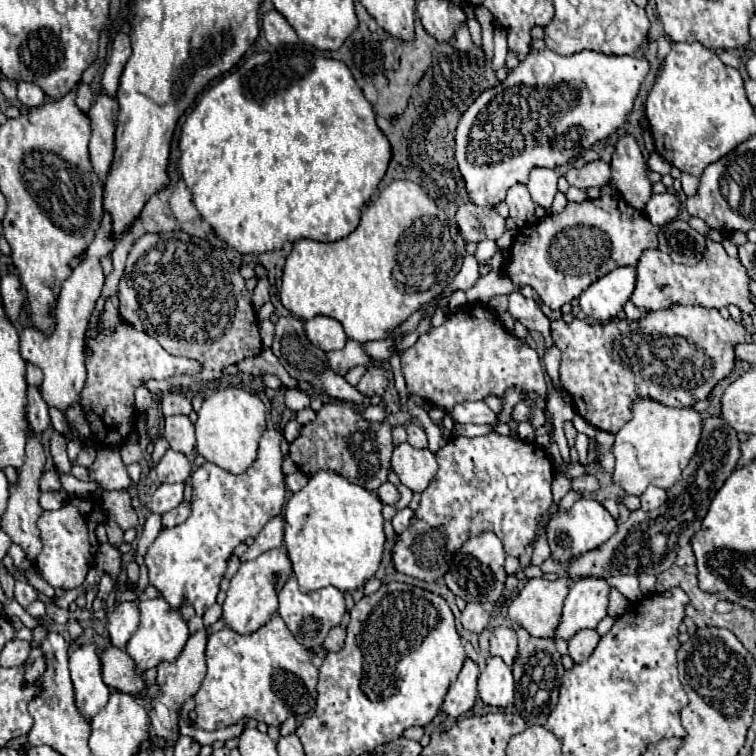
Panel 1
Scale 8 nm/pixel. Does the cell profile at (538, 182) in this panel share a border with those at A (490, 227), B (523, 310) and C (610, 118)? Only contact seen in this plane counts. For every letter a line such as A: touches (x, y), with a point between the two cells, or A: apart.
A: apart
B: apart
C: touches (538, 166)

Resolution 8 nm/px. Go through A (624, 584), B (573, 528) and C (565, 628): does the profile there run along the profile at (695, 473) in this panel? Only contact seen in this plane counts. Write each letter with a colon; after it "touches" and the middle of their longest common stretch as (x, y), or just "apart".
A: touches (622, 574)
B: touches (594, 547)
C: touches (589, 576)

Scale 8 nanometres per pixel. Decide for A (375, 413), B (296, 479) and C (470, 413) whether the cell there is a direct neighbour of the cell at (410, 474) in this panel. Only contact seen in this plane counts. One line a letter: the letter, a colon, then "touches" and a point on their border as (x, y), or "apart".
A: apart
B: apart
C: apart

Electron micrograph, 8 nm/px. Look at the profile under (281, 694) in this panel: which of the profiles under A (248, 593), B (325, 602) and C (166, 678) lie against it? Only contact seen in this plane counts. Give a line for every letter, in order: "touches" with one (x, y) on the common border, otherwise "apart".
A: touches (252, 631)
B: touches (291, 632)
C: touches (206, 666)

